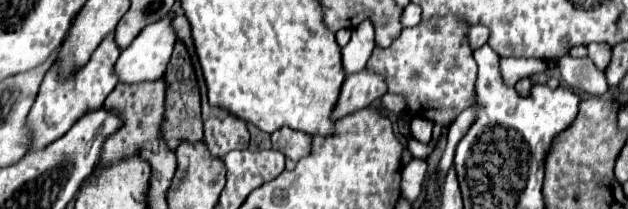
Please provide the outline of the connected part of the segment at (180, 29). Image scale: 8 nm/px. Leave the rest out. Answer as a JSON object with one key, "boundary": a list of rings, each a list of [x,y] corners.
{"boundary":[[[174,16],[172,18],[172,26],[176,28],[176,36],[186,44],[186,50],[190,54],[194,54],[194,44],[192,44],[192,36],[190,36],[190,24],[184,16]]]}

